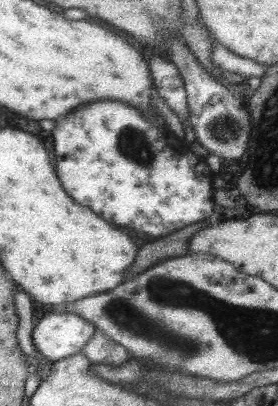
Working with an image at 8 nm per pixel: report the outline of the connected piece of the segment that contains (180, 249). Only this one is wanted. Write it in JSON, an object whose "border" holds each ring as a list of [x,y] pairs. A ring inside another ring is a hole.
{"border":[[[204,223],[191,224],[186,228],[170,233],[166,237],[152,241],[152,244],[144,244],[138,251],[136,260],[130,265],[127,280],[137,278],[162,261],[188,255],[191,238],[199,230],[208,227],[211,227],[211,225],[204,225]]]}

